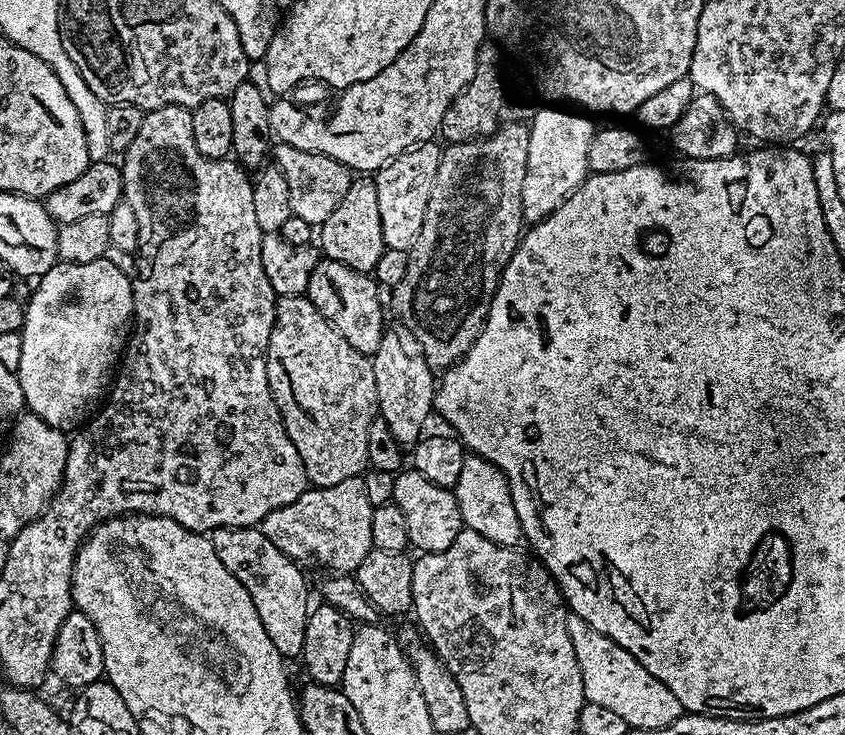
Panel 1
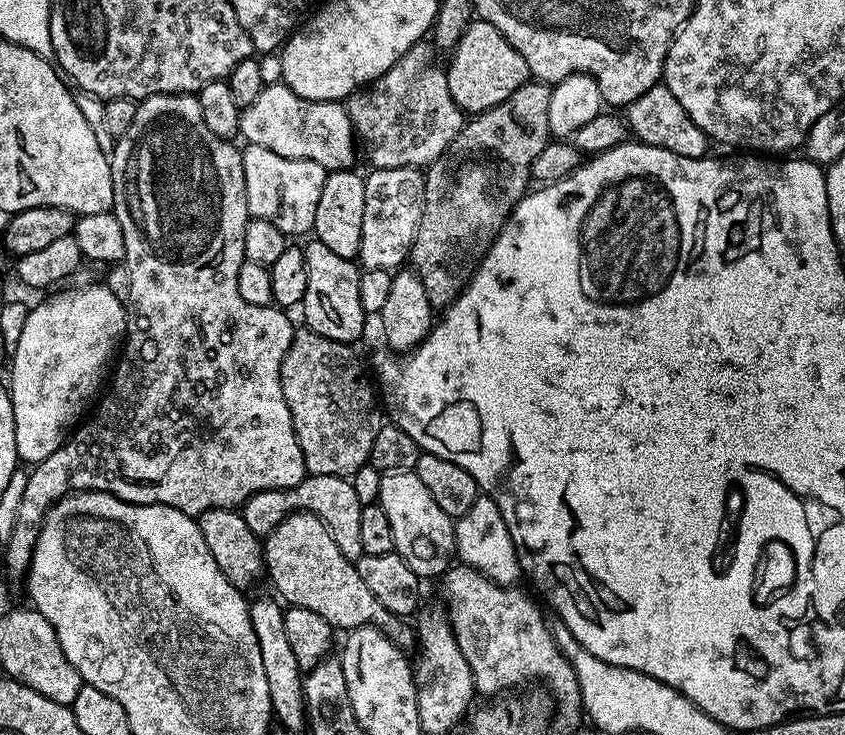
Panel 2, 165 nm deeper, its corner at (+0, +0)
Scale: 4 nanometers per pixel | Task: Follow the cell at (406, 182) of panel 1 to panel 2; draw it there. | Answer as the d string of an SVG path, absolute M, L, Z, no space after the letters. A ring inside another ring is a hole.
M377 168L367 173L366 210L362 213L362 246L358 257L365 269L396 270L409 259L423 212L425 173L418 168Z

